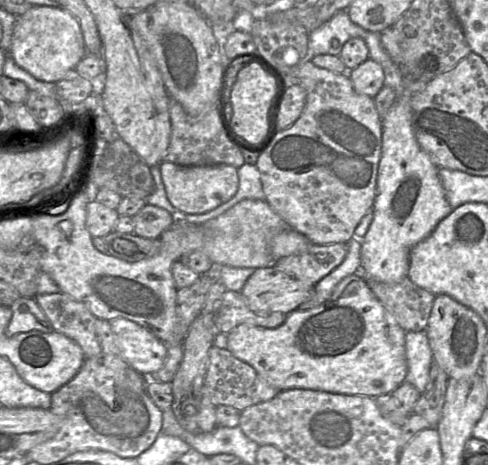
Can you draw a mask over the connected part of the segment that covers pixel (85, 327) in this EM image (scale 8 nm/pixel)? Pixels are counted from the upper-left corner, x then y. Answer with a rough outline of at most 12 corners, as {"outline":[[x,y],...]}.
{"outline":[[63,292],[34,297],[86,358],[101,346],[96,317]]}

